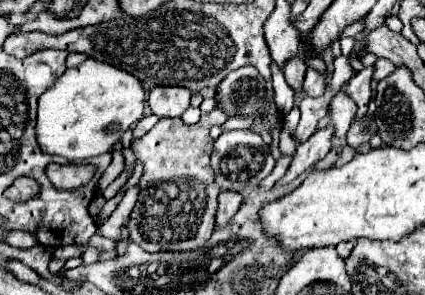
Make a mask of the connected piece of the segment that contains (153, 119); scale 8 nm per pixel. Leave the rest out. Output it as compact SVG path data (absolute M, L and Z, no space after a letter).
M156 115L143 117L133 130L133 138L136 139L144 136L158 121L159 118Z

